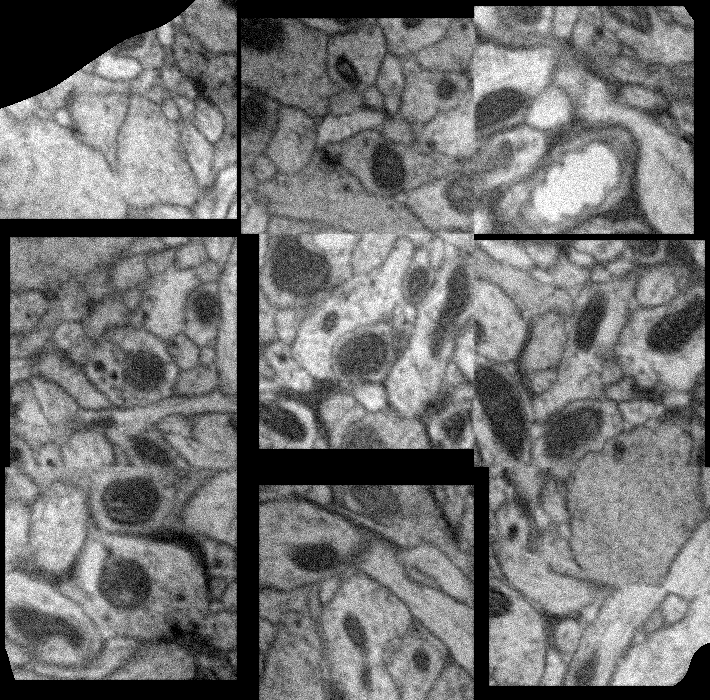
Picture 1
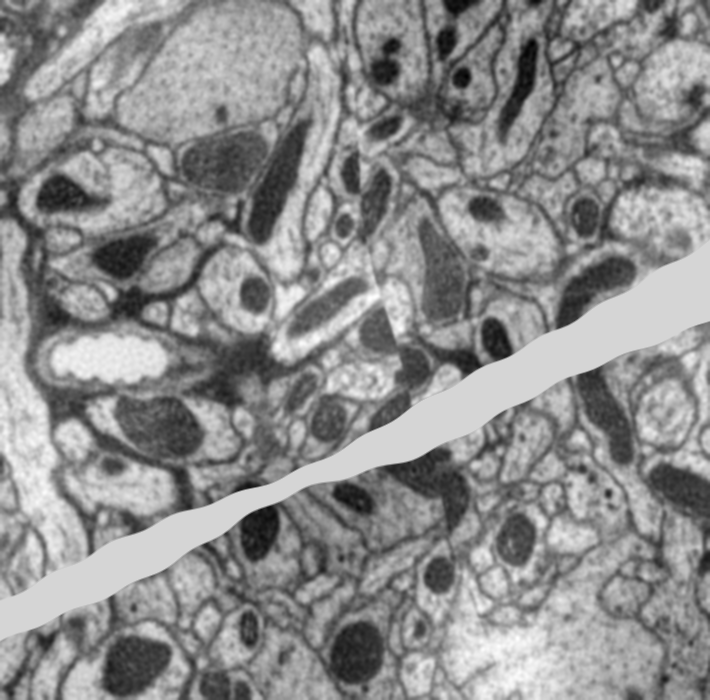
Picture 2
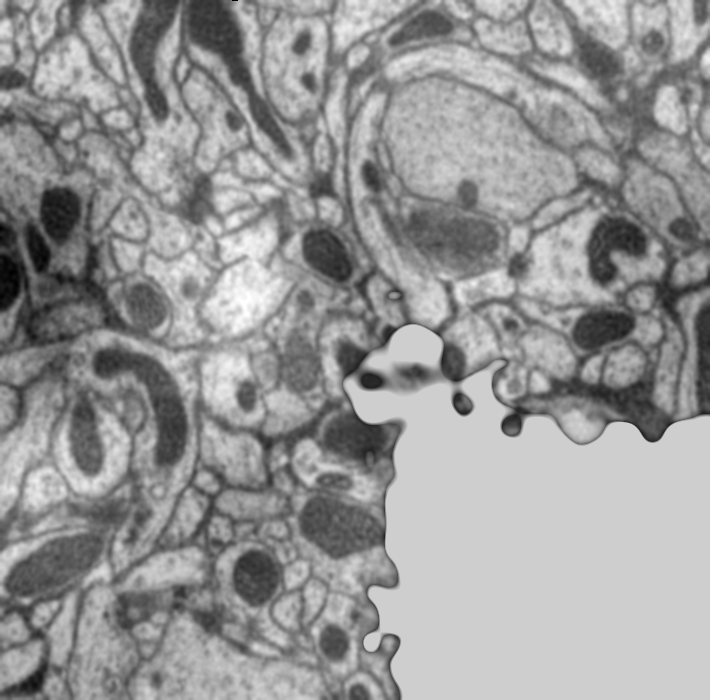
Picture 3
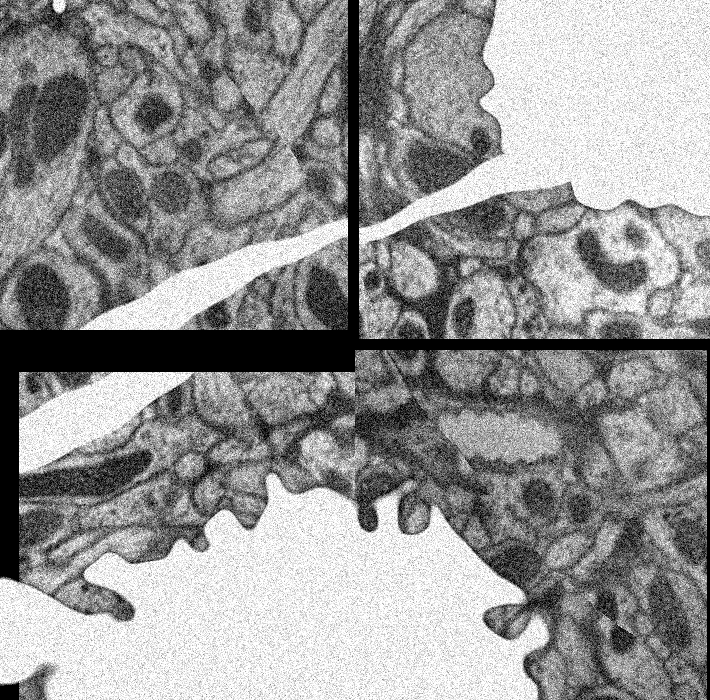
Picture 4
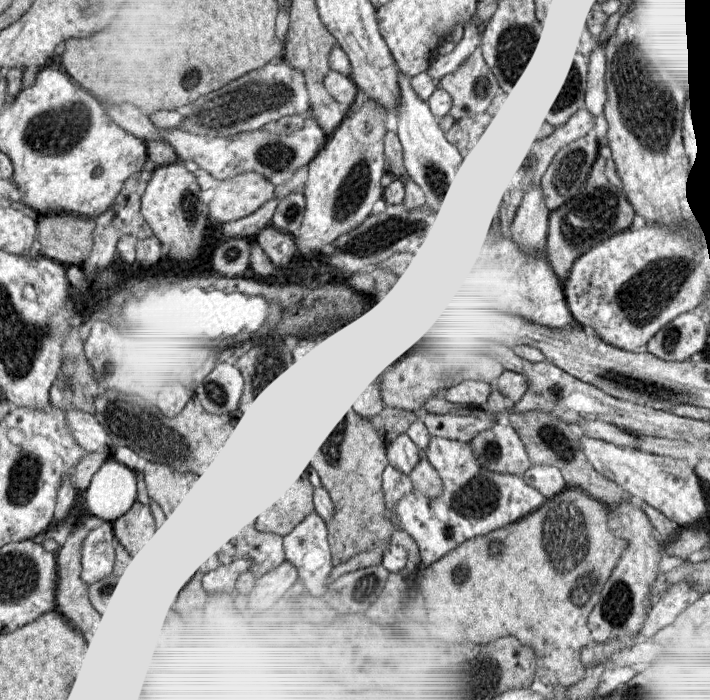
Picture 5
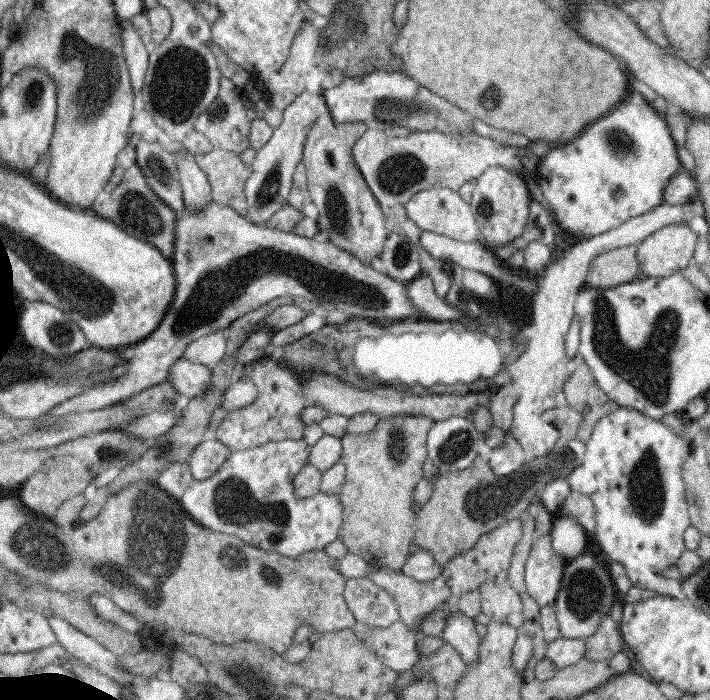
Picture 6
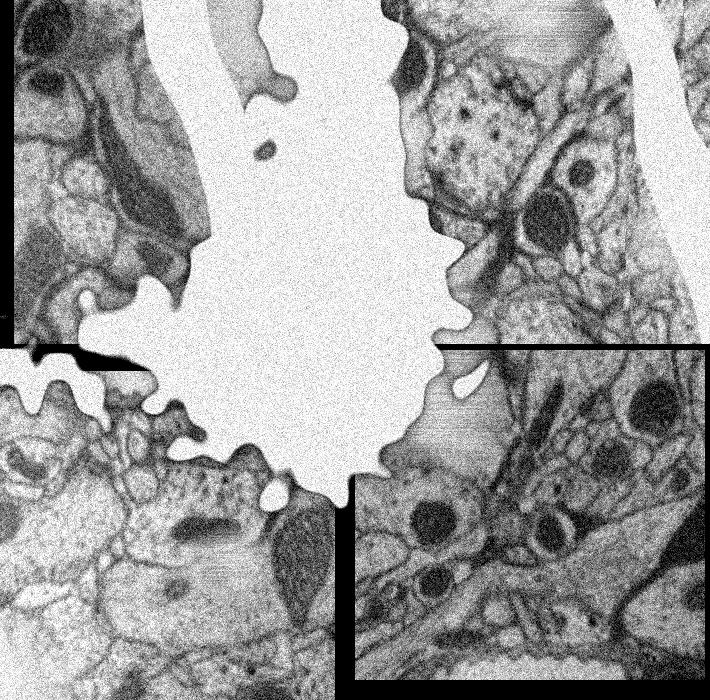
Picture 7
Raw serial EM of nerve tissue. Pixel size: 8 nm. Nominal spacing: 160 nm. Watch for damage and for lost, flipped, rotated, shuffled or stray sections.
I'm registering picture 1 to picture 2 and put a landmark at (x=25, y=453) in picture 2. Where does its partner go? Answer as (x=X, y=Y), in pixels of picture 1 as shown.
(x=565, y=75)

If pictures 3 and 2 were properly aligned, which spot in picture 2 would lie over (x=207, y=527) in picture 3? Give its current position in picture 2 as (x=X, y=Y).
(x=563, y=482)

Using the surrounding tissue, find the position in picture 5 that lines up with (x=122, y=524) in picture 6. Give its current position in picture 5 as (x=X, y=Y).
(x=599, y=518)

